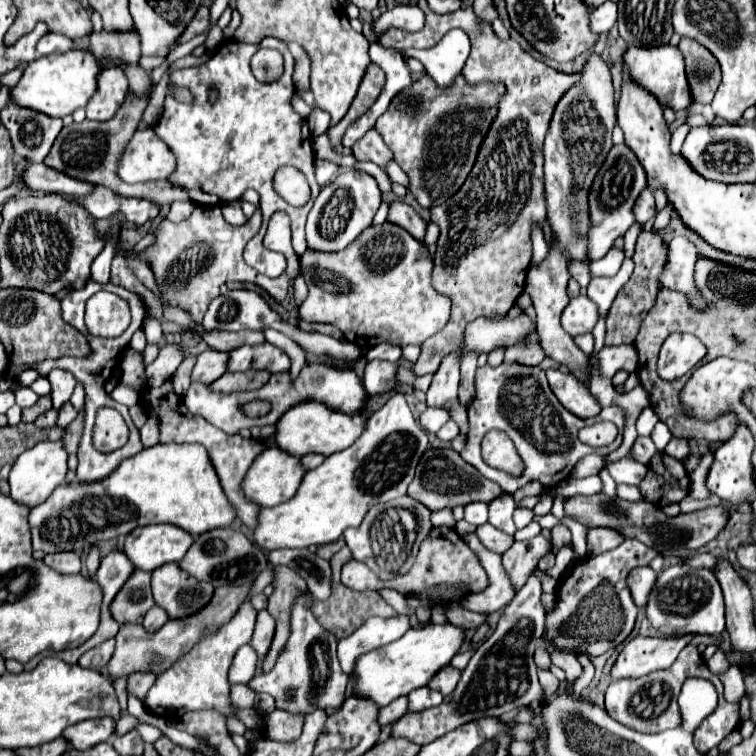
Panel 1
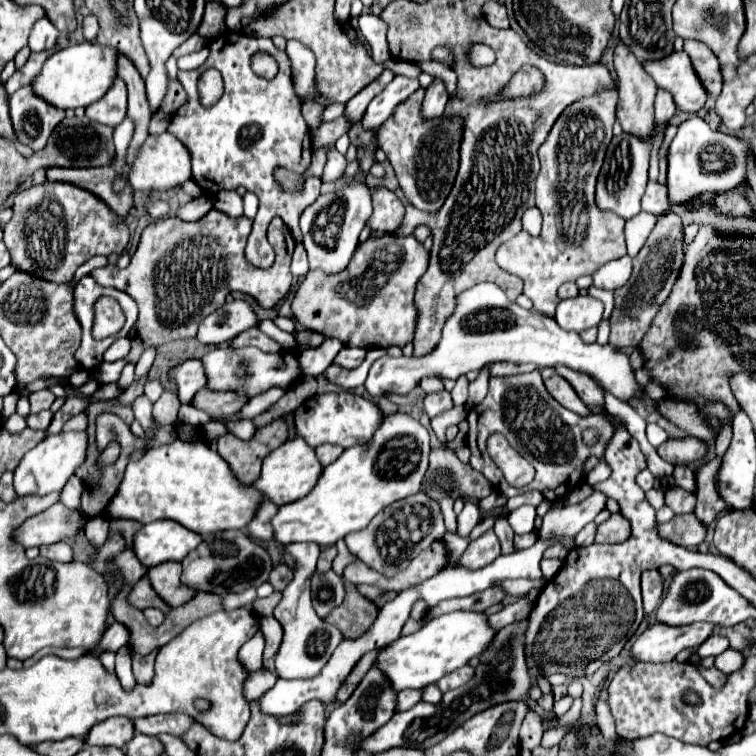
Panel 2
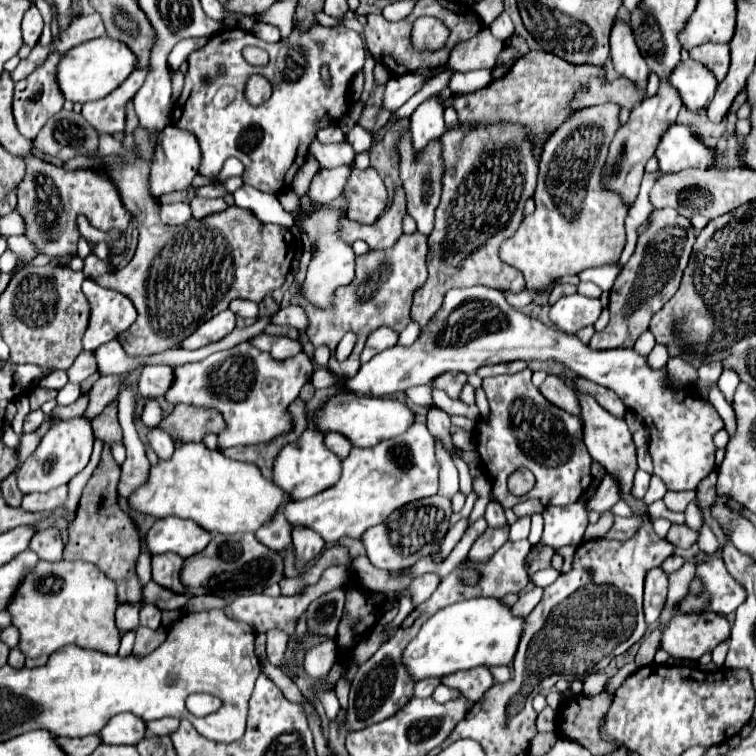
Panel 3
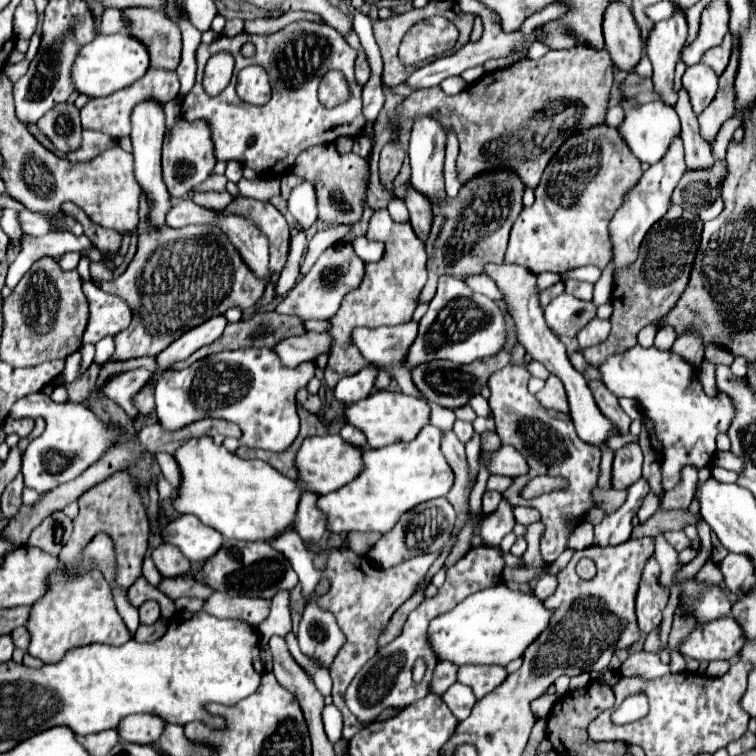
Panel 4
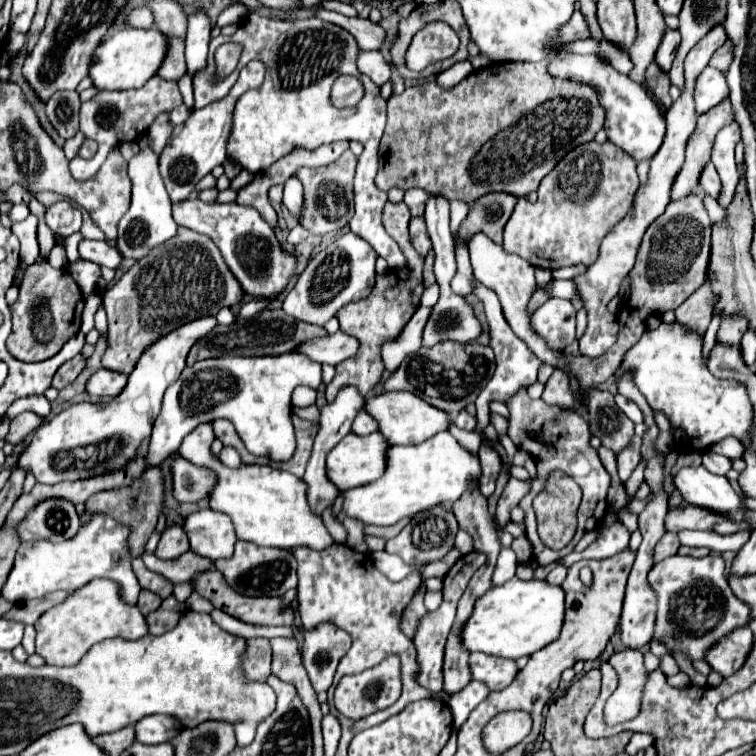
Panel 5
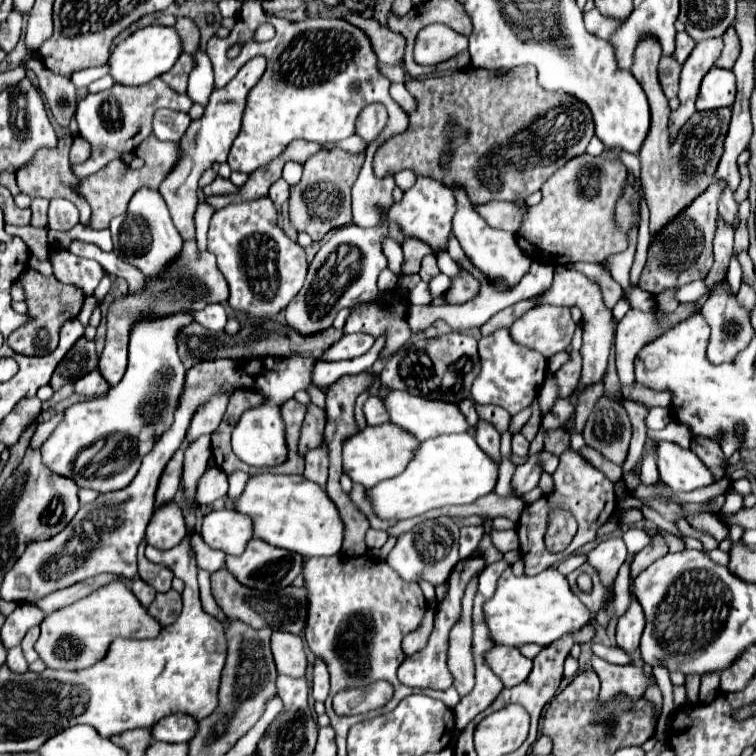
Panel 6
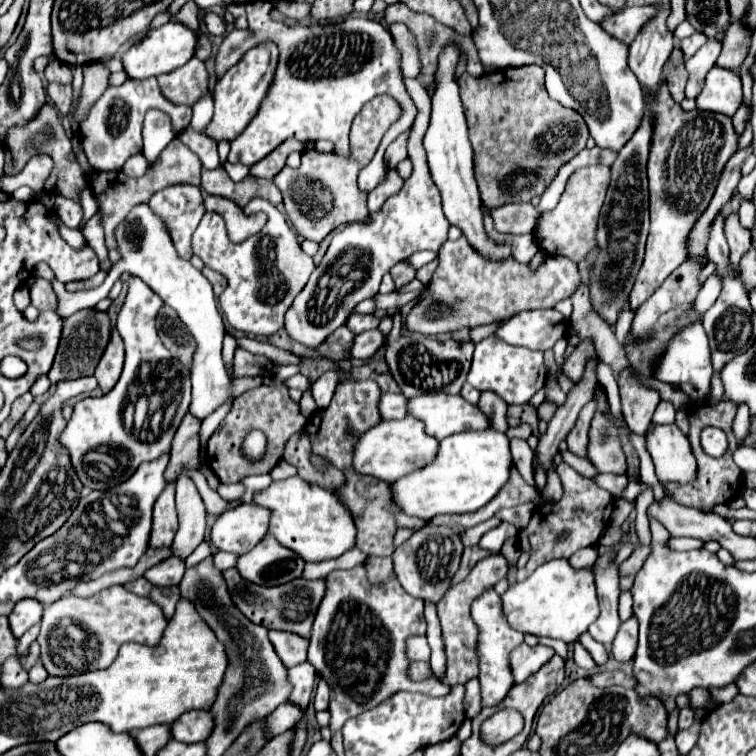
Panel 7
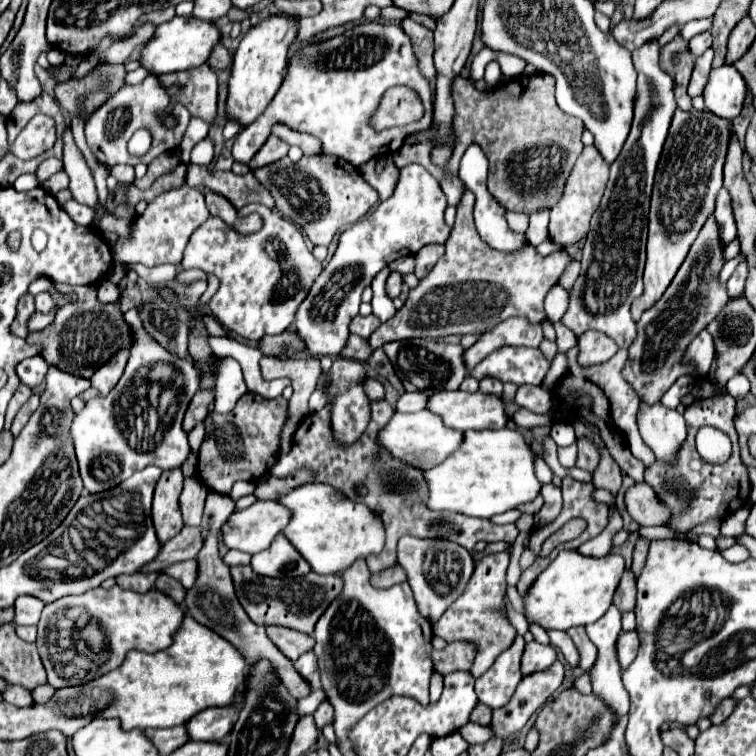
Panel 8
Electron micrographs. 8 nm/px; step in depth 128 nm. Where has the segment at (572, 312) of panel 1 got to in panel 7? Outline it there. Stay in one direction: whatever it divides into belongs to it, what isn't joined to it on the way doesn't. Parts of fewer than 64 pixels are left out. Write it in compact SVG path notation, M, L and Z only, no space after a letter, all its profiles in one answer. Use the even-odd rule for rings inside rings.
M546 308L512 316L504 322L504 326L498 328L496 334L512 346L524 346L530 350L546 352L552 350L554 344L566 336L568 328L568 318L564 318L554 308Z

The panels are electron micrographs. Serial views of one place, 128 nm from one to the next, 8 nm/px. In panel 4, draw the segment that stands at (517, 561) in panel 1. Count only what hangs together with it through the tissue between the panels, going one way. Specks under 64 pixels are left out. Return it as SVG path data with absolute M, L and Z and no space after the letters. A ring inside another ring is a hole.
M627 444L614 452L612 488L624 490L642 476L643 453L639 444ZM484 492L484 498L482 498L482 502L484 502L484 514L486 516L492 514L498 508L500 500L502 500L500 492Z

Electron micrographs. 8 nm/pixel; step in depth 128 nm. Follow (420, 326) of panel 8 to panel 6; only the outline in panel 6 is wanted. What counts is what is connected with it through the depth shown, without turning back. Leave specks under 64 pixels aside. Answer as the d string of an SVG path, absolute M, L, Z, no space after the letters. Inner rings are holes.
M562 266L554 274L552 288L544 296L540 296L536 302L538 304L556 304L556 306L576 306L582 310L582 314L584 314L584 344L580 348L582 378L580 378L578 390L584 388L584 384L592 384L592 380L600 380L606 372L610 348L614 344L614 318L612 318L612 312L604 306L602 290L600 290L598 282L590 280L588 276L584 276L572 268ZM466 270L458 278L452 278L452 288L446 292L448 304L464 304L472 300L480 290L480 282L474 280ZM344 334L322 354L322 360L350 360L366 354L370 348L372 338L368 334Z

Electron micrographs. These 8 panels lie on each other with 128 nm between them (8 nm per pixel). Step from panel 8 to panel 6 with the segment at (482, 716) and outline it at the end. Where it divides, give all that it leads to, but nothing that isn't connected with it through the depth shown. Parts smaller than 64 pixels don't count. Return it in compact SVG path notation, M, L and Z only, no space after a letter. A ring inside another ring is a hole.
M474 576L462 598L462 614L454 624L448 640L448 670L454 678L454 688L466 696L474 688L474 658L472 658L472 606L478 590L478 576Z

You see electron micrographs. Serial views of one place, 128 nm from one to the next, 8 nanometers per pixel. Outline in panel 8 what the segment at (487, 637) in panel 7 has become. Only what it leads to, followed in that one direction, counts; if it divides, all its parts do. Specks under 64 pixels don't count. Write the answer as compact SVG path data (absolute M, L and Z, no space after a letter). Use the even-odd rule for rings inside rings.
M516 636L512 646L494 660L494 664L490 666L488 672L484 672L484 676L476 680L476 694L480 702L484 702L490 708L500 708L508 704L518 682L522 680L520 672L522 652L524 652L524 638Z

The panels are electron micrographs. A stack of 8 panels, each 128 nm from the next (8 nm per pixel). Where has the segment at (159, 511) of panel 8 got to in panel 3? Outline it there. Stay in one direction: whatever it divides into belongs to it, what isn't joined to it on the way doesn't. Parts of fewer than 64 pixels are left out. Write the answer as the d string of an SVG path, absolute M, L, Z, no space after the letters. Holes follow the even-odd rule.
M172 552L152 558L152 580L172 592L184 592L184 586L180 584L182 562L184 560Z

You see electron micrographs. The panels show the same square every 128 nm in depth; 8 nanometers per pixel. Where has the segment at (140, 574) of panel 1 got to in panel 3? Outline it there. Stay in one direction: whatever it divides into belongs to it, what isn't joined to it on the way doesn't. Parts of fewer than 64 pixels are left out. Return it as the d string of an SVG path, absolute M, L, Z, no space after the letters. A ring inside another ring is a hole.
M148 582L142 586L142 602L154 604L160 610L180 610L188 602L186 594L174 594L160 588L156 582Z

